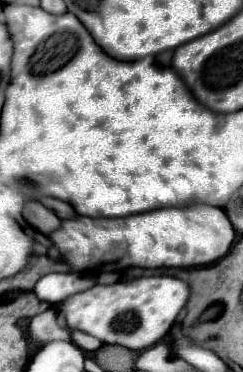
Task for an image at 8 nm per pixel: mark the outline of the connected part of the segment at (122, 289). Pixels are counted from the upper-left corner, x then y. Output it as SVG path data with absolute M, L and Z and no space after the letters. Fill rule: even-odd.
M139 277L129 283L115 285L95 285L75 297L67 297L59 305L59 311L69 319L69 329L79 329L93 337L99 337L103 343L123 345L133 351L147 349L163 339L173 327L179 311L189 299L189 285L177 277Z

